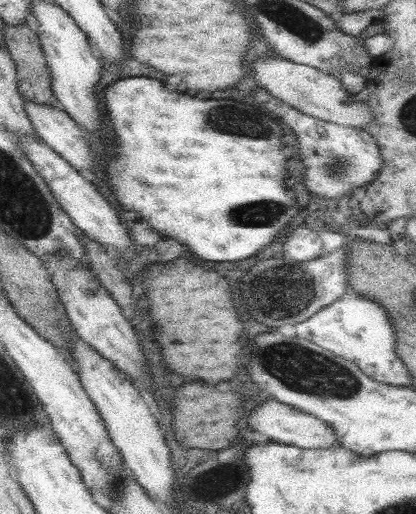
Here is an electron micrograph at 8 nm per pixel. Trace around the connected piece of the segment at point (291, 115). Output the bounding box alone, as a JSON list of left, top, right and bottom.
[253,90,383,202]

